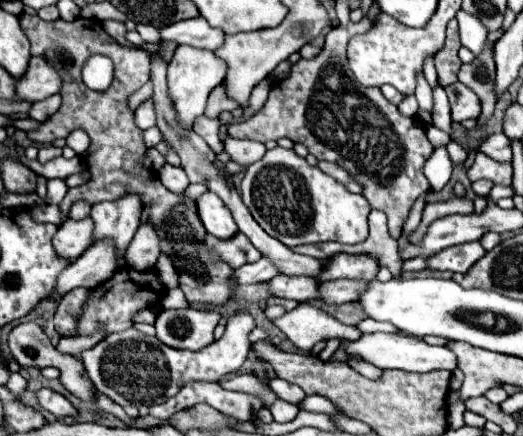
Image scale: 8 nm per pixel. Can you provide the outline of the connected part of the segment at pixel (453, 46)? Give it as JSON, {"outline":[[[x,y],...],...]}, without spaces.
{"outline":[[[451,20],[447,24],[447,40],[445,40],[443,48],[435,56],[435,66],[437,66],[437,74],[439,74],[439,86],[447,86],[447,84],[457,82],[457,72],[461,68],[461,60],[457,56],[459,48],[461,48],[461,42],[459,42],[457,20]]]}

